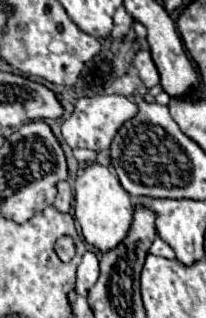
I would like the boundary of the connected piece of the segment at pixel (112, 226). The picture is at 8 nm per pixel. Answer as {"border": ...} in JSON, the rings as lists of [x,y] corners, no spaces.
{"border":[[[90,164],[74,184],[74,216],[82,228],[84,240],[98,252],[108,252],[116,248],[128,234],[134,214],[134,204],[130,194],[122,190],[122,184],[118,182],[118,176],[112,174],[108,166]]]}

